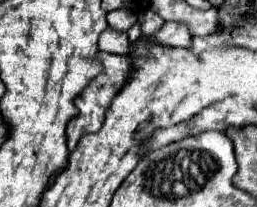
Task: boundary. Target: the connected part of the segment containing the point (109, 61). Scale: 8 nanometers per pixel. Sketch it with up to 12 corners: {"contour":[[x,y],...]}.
{"contour":[[100,53],[104,71],[76,97],[68,127],[68,151],[82,135],[102,129],[106,109],[126,85],[134,63]]}

